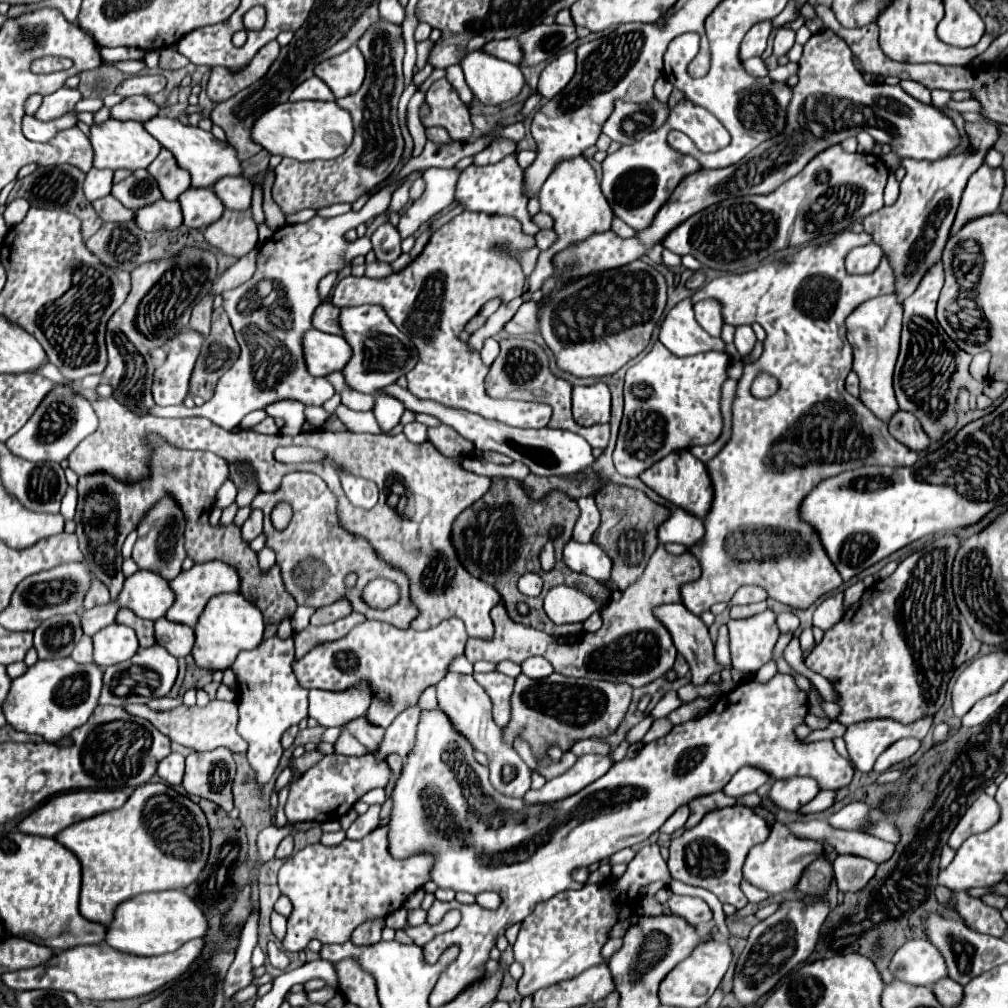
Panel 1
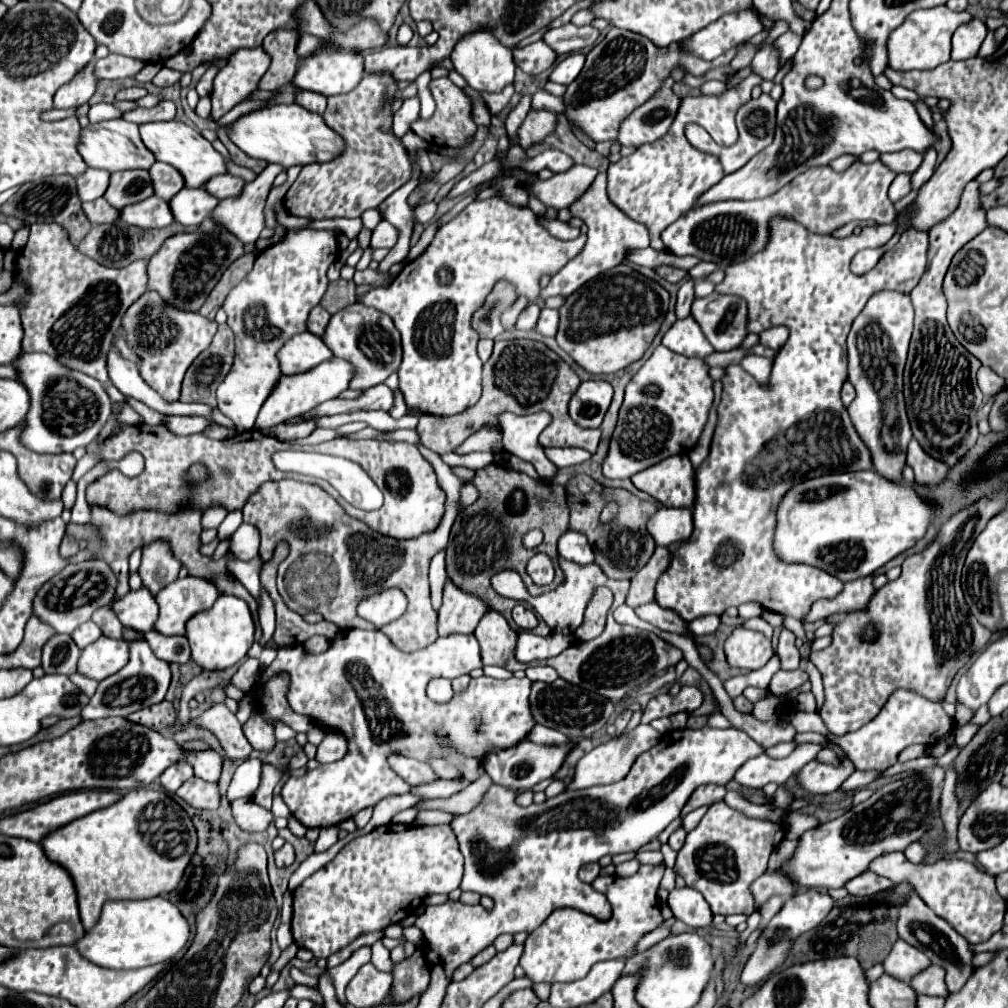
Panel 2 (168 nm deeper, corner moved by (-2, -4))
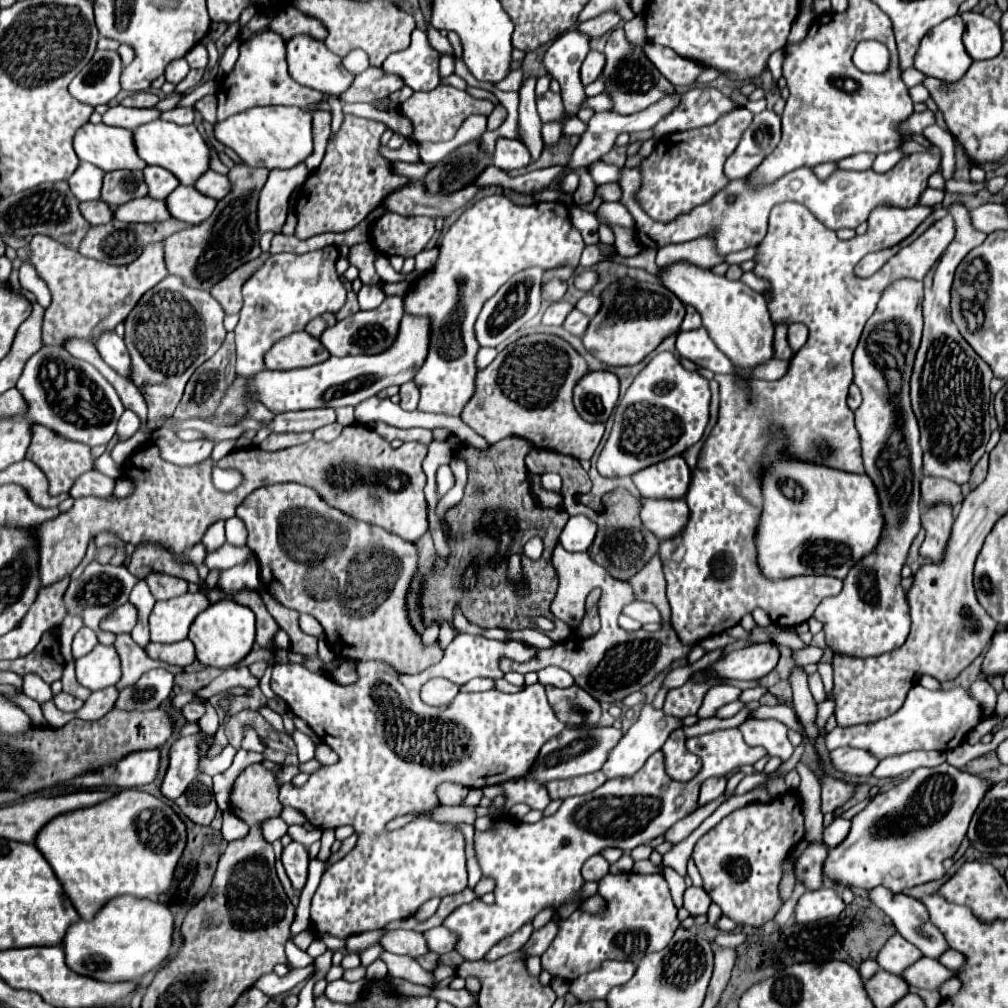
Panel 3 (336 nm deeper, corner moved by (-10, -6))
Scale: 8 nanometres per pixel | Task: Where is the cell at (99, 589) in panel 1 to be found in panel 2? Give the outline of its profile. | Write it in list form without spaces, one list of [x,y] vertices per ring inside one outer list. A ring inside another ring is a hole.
[[[112,605],[98,607],[94,611],[94,615],[92,615],[92,621],[96,625],[100,625],[104,635],[108,635],[108,637],[122,637],[122,623],[118,621],[116,613],[112,611]]]

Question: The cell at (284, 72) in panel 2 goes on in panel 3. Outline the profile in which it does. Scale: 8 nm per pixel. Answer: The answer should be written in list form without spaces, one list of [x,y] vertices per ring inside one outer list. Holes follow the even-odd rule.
[[[286,7],[284,11],[280,11],[272,19],[270,29],[280,33],[284,39],[290,39],[296,33],[308,33],[308,35],[314,35],[314,39],[320,39],[320,41],[324,41],[328,37],[328,29],[324,27],[324,23],[320,19],[304,15],[296,7]]]

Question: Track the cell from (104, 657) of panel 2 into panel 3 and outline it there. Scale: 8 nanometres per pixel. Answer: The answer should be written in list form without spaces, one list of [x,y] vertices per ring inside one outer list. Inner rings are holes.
[[[96,645],[88,655],[76,659],[76,679],[90,691],[106,689],[120,681],[120,657],[114,647]]]

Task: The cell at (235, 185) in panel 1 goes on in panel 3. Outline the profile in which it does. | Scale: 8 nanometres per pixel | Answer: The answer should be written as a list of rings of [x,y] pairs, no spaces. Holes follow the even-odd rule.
[[[206,171],[206,173],[202,173],[202,175],[196,179],[194,187],[196,187],[202,195],[212,197],[212,199],[218,201],[218,199],[222,199],[224,195],[228,195],[230,183],[228,183],[228,177],[226,177],[226,175],[220,175],[220,173],[214,173],[214,171]]]

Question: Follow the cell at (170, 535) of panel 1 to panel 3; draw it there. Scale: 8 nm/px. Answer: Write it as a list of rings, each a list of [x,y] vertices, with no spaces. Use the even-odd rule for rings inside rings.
[[[148,575],[146,579],[150,593],[154,595],[154,599],[172,599],[172,597],[180,597],[188,591],[188,583],[182,579],[170,579],[170,575]]]

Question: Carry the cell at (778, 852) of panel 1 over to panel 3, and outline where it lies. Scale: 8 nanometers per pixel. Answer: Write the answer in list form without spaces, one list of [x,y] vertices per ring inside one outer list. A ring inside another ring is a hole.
[[[948,763],[932,769],[916,769],[906,781],[878,793],[872,803],[852,819],[848,837],[836,849],[830,849],[824,863],[824,875],[834,879],[834,883],[842,887],[854,885],[862,889],[874,889],[882,885],[892,893],[902,893],[916,885],[942,879],[946,875],[944,859],[954,857],[954,853],[958,851],[962,839],[966,837],[970,819],[990,787],[992,783],[988,779],[960,771]]]

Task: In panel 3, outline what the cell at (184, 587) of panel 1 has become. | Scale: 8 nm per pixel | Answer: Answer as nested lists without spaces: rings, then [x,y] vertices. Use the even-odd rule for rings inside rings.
[[[186,593],[168,601],[156,601],[148,625],[150,641],[154,643],[176,643],[188,637],[188,629],[198,613],[202,613],[210,601],[204,593]]]

